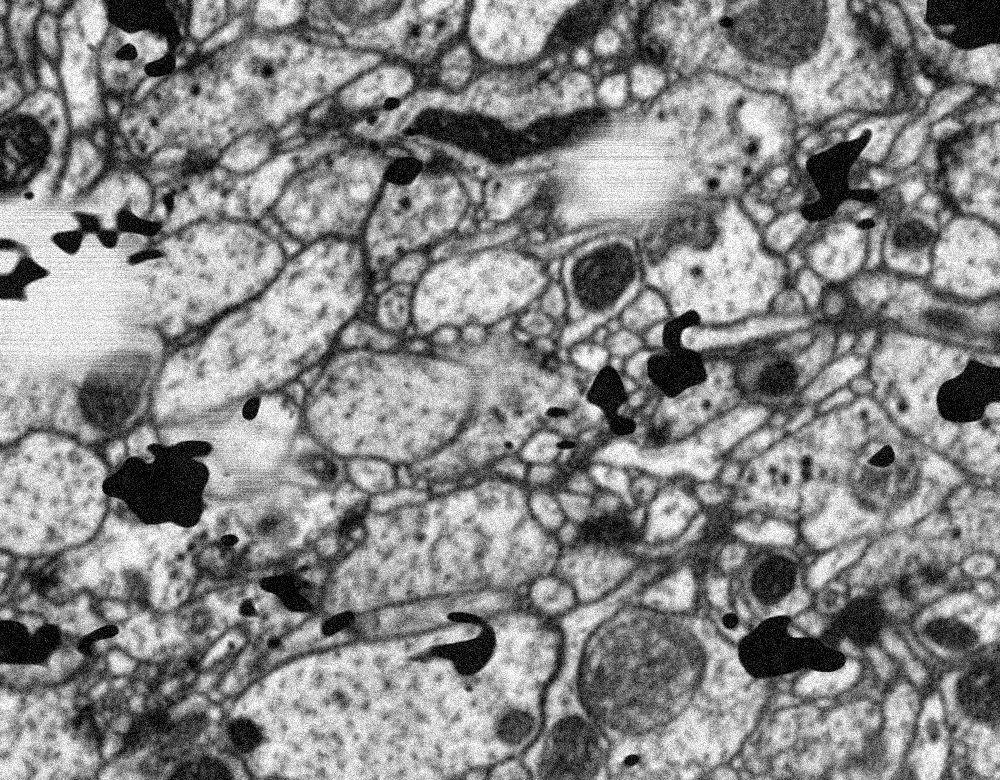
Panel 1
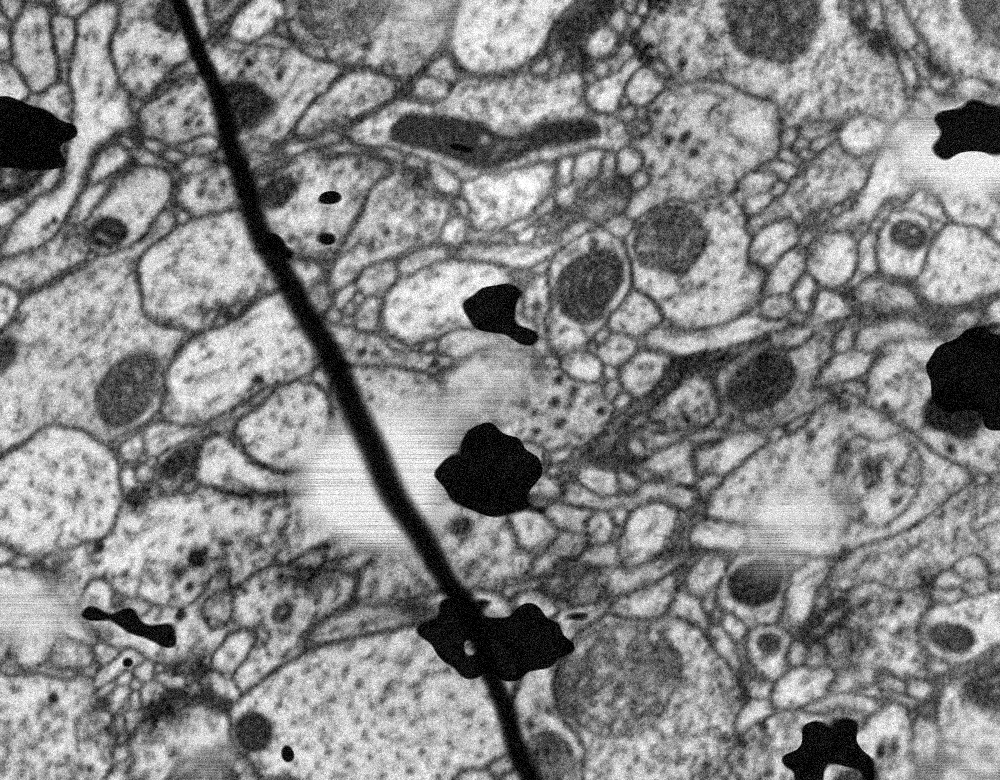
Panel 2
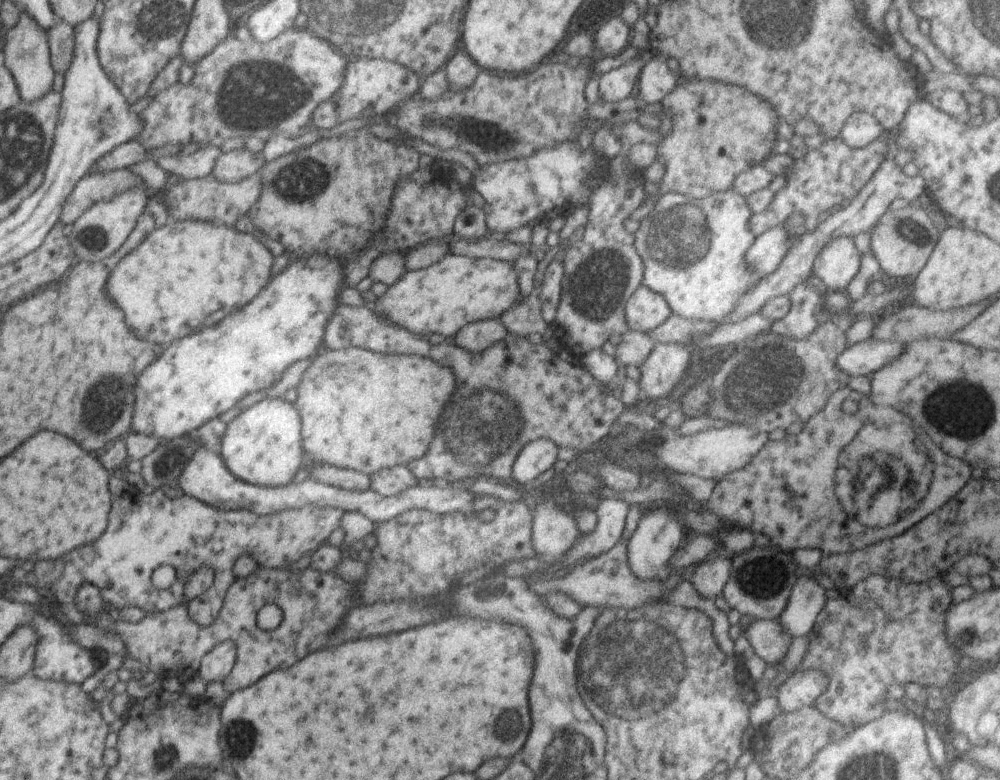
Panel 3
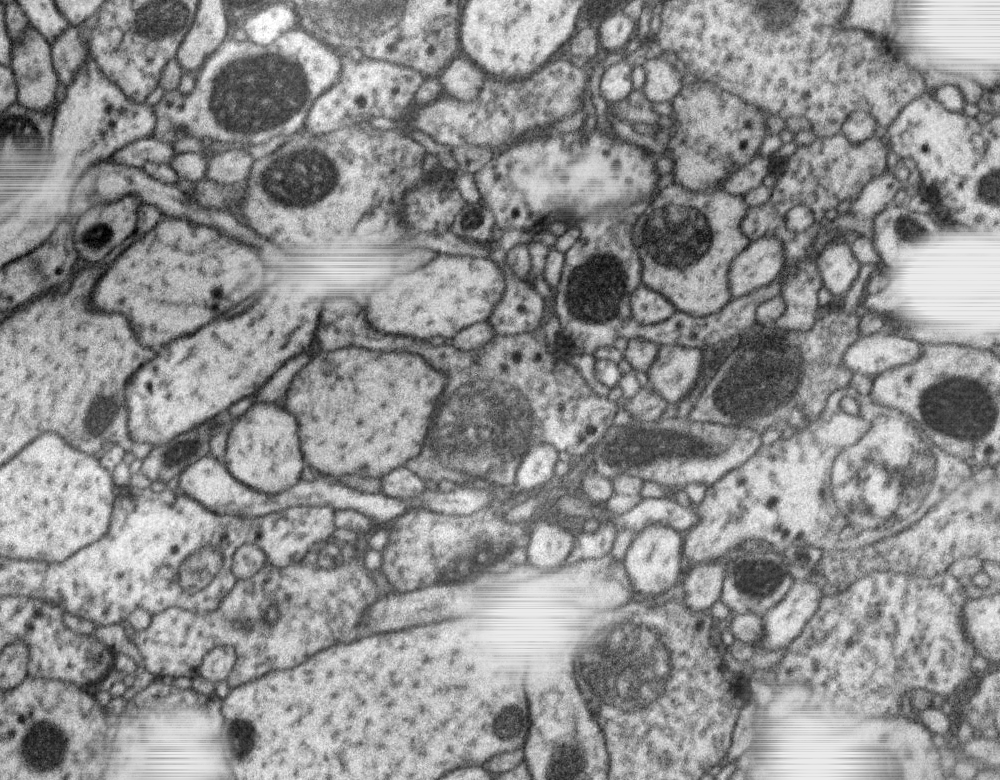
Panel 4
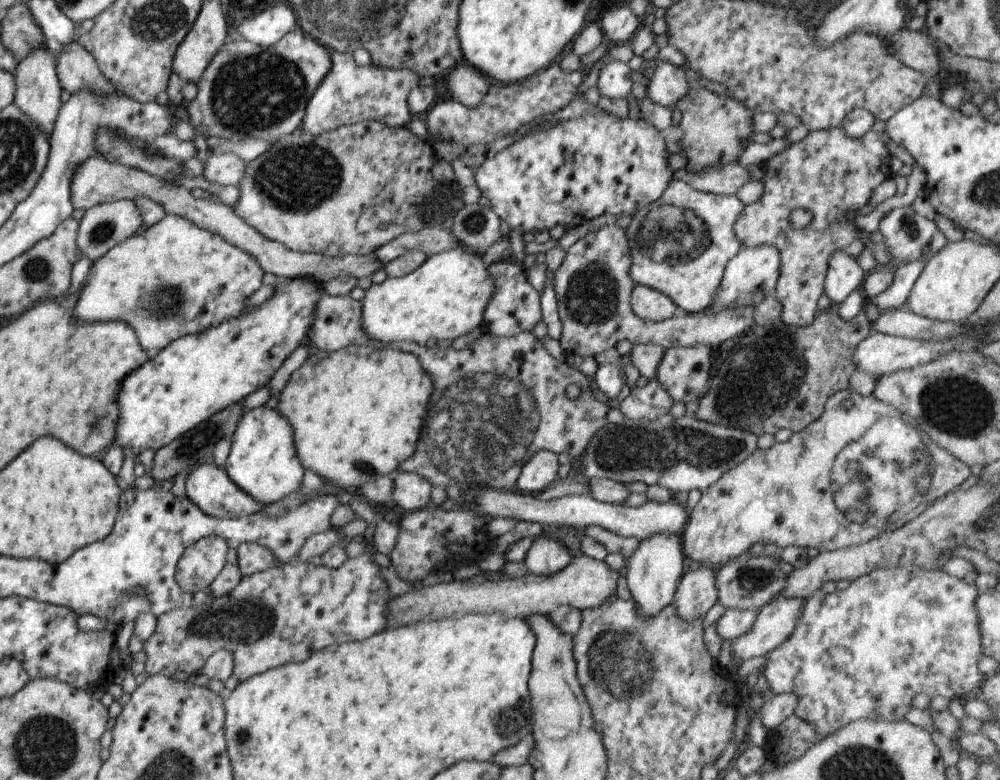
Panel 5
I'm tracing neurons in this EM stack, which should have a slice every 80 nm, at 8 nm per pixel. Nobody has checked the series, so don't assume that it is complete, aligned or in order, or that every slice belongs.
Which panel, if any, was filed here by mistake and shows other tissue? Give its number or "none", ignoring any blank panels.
none

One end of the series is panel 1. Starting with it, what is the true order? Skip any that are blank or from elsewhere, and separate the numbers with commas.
1, 2, 3, 4, 5

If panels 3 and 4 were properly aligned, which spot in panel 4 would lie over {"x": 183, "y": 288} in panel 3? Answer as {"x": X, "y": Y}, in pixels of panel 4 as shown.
{"x": 183, "y": 288}

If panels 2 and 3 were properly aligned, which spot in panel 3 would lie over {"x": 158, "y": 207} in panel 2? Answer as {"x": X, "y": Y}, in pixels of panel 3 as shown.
{"x": 137, "y": 216}

